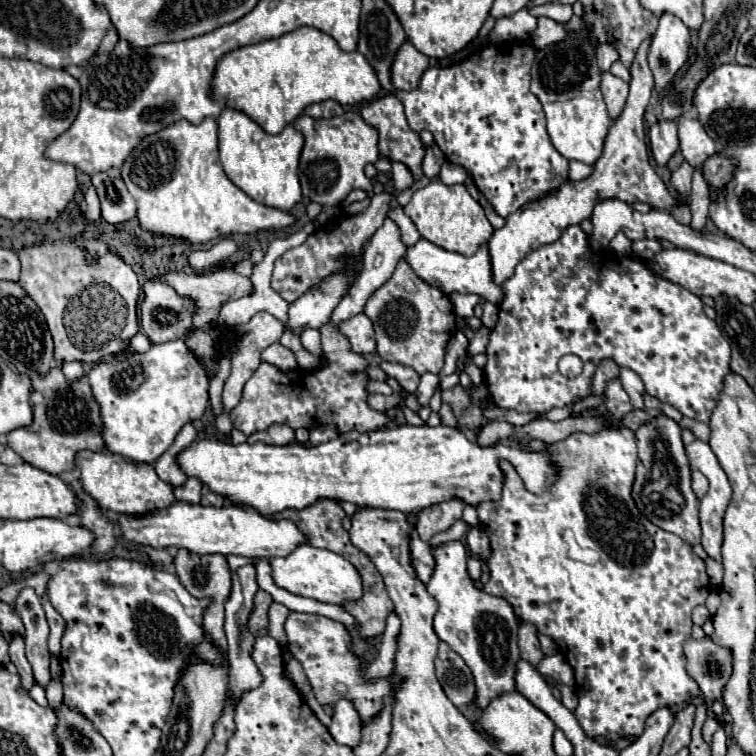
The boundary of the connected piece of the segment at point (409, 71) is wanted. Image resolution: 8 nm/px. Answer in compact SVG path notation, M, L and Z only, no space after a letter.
M411 42L401 44L391 64L391 82L397 90L415 90L419 86L419 78L429 68L429 58L415 50Z

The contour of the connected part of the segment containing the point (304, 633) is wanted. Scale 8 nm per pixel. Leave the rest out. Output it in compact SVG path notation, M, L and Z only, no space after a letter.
M289 612L285 620L285 632L293 656L301 662L309 684L313 686L313 692L327 714L331 714L331 710L327 710L327 702L335 702L335 698L351 698L363 722L367 722L367 718L373 718L383 708L383 698L387 696L387 690L391 690L391 686L387 686L387 678L375 682L375 686L363 686L363 682L359 682L363 668L359 658L349 650L351 636L341 622L315 614Z

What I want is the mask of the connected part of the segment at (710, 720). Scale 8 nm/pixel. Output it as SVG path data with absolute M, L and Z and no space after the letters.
M708 716L702 727L702 736L707 740L707 742L712 742L713 734L719 728L719 721L714 716Z

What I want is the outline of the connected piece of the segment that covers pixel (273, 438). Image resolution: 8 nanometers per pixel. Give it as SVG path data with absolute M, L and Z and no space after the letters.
M273 424L273 426L269 426L267 430L255 432L255 434L251 434L251 436L247 438L247 442L257 442L257 440L261 440L261 442L271 442L271 444L279 444L279 446L291 444L291 442L295 440L295 430L289 428L289 426L285 426L285 424Z

